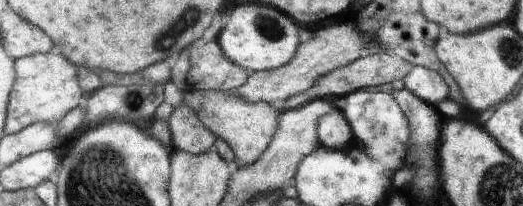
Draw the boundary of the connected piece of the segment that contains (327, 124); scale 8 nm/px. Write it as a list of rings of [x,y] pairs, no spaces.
[[[338,108],[318,118],[317,131],[321,144],[332,149],[343,150],[353,143],[350,124]]]

